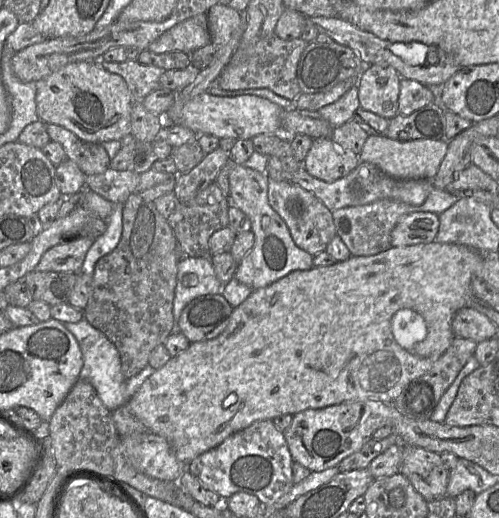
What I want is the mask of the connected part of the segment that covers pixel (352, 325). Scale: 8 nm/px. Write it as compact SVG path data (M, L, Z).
M434 241L427 244L392 247L389 250L372 256L351 256L349 259L336 262L331 266L313 266L309 270L292 271L286 276L277 280L276 282L270 284L269 286L253 290L253 292L244 302L242 302L239 306L233 309L227 326L219 336L211 340L190 343L189 347L185 351L175 357L172 357L163 367L155 370L154 373L144 381L138 391L129 399L129 401L127 402L128 410L144 425L147 431L164 437L174 449L175 455L179 461L183 462L184 464L189 464L199 455L220 445L226 438L228 438L232 434L249 427L251 424L257 421L273 420L274 418L281 415L295 415L307 409L321 409L346 401L378 400L384 403L393 404L394 401L400 396L400 394L411 382L425 375L432 369L436 361L447 351L447 349L452 344L452 341L455 338L451 327L453 317L458 310L469 305L469 299L473 297L471 292L471 279L474 272L480 267L482 260L483 254L470 247L460 244L439 243L437 241Z

